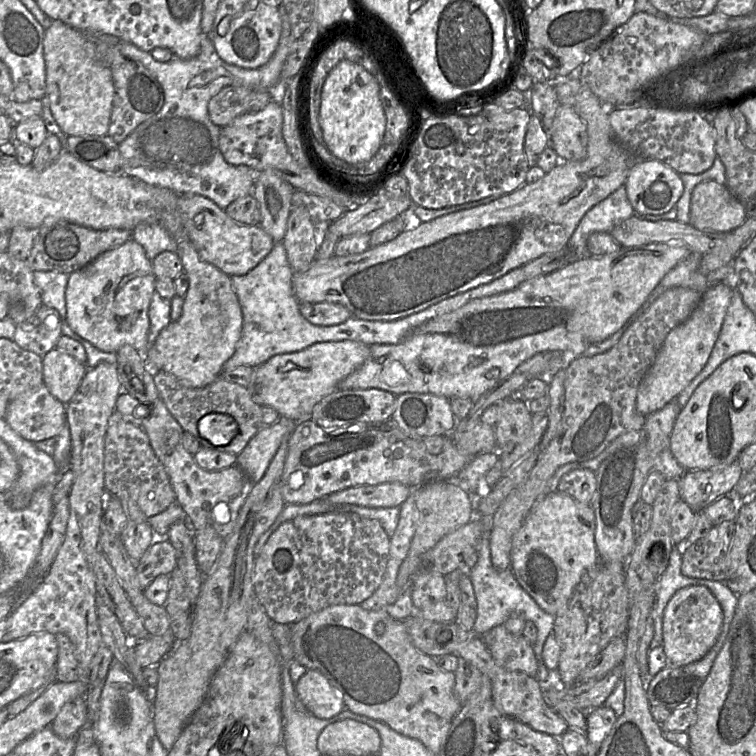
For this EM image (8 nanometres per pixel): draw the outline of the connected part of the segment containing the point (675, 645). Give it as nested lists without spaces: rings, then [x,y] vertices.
[[[704,585],[679,589],[668,601],[663,617],[663,647],[668,666],[684,667],[703,658],[715,644],[722,628],[723,610]]]

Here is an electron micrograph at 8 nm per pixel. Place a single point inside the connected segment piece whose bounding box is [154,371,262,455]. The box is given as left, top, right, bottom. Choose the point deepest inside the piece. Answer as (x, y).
(188, 405)

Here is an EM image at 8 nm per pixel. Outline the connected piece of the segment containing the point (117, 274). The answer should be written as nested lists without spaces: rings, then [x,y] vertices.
[[[133,239],[101,254],[84,268],[69,275],[65,290],[69,327],[104,352],[116,353],[124,345],[130,345],[139,352],[145,352],[149,348],[149,307],[153,293],[156,291],[156,279],[152,260],[147,257],[144,248]]]

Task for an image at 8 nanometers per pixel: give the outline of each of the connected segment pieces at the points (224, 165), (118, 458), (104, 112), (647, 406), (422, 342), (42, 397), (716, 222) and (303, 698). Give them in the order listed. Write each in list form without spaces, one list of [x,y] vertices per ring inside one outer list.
[[[282,3],[278,5],[281,18],[281,34],[278,45],[271,58],[258,68],[243,68],[224,62],[217,54],[209,35],[203,35],[198,55],[191,59],[173,57],[166,62],[155,60],[151,52],[146,52],[126,41],[118,44],[121,52],[148,69],[160,82],[164,91],[162,108],[151,118],[141,123],[127,138],[118,144],[124,174],[140,179],[153,186],[167,188],[178,195],[200,195],[212,200],[225,210],[230,203],[251,194],[258,171],[245,165],[234,166],[227,163],[219,149],[221,127],[215,125],[208,114],[209,100],[225,86],[243,86],[253,90],[268,90],[280,79],[280,72],[289,53],[291,26],[288,14]]]
[[[114,411],[108,419],[104,444],[105,489],[117,497],[128,516],[134,522],[147,521],[164,511],[176,500],[170,478],[155,455],[147,434],[141,428]]]
[[[59,20],[45,30],[43,54],[46,66],[46,97],[51,113],[67,136],[106,136],[110,126],[114,85],[110,67],[84,32]]]
[[[726,283],[711,284],[689,318],[667,335],[639,385],[636,407],[640,414],[647,416],[675,400],[703,370],[719,337],[733,292],[734,289]]]
[[[650,243],[632,248],[621,248],[617,252],[603,255],[587,255],[577,261],[566,263],[553,273],[534,277],[522,282],[516,289],[490,297],[475,299],[459,309],[429,320],[414,329],[407,337],[397,344],[370,345],[369,357],[362,365],[346,376],[338,384],[338,389],[369,389],[377,388],[388,391],[395,396],[403,393],[434,394],[446,398],[461,397],[476,400],[499,382],[512,375],[517,367],[536,354],[545,352],[561,352],[569,357],[580,357],[593,344],[600,343],[617,332],[628,319],[643,305],[650,293],[663,277],[692,252],[684,244]]]
[[[45,384],[35,391],[26,391],[16,397],[9,405],[5,421],[21,437],[31,442],[39,442],[56,437],[66,424],[66,405],[57,400]]]
[[[707,180],[695,186],[689,223],[695,229],[729,233],[741,226],[747,218],[744,204],[725,184]]]
[[[307,669],[294,690],[306,710],[319,719],[330,719],[346,709],[338,692],[317,670]]]

